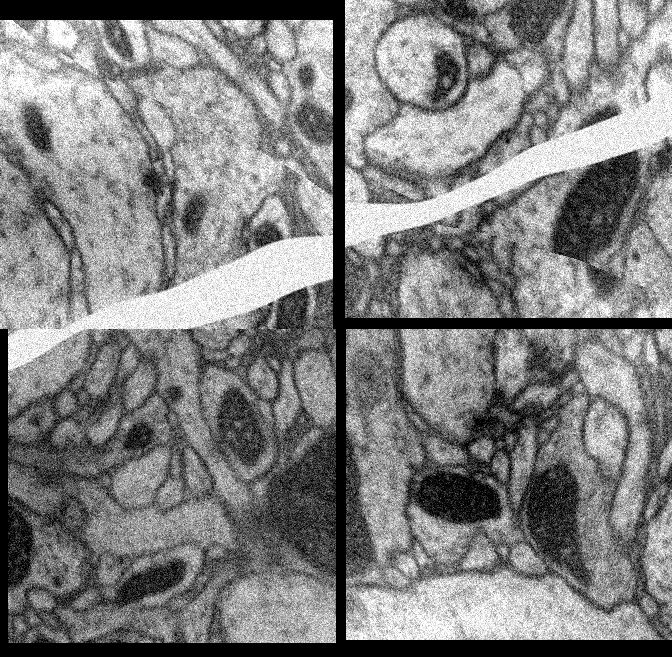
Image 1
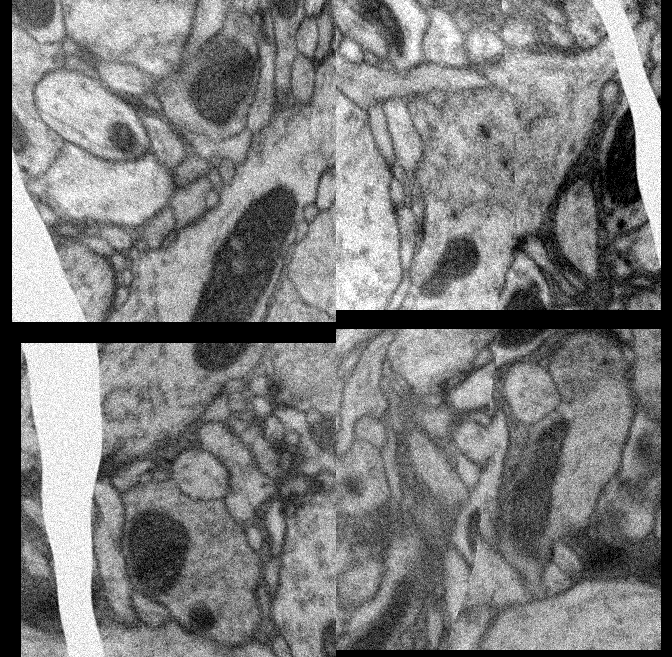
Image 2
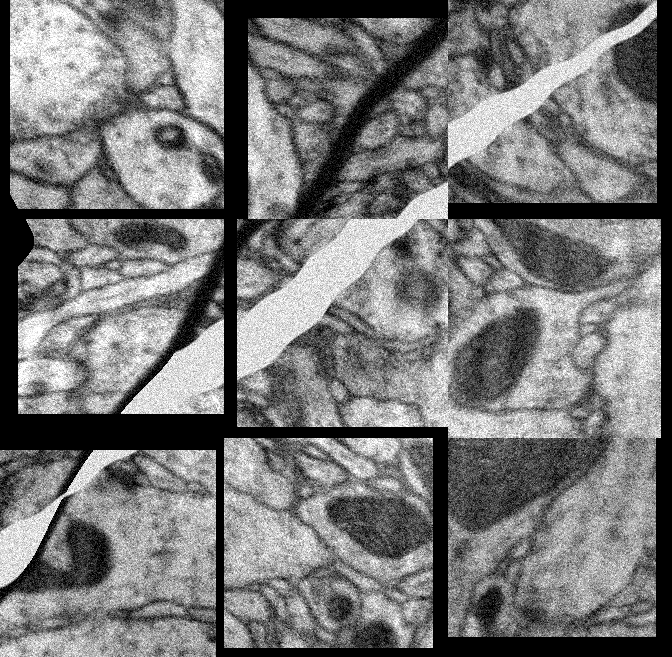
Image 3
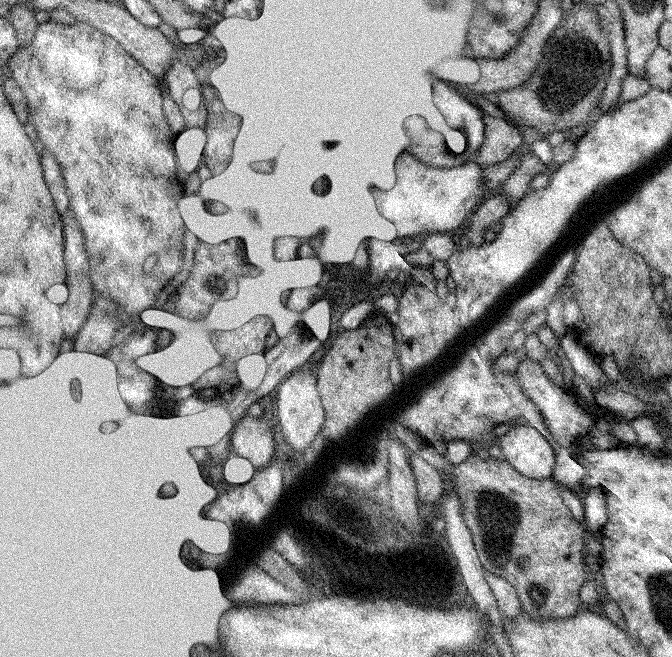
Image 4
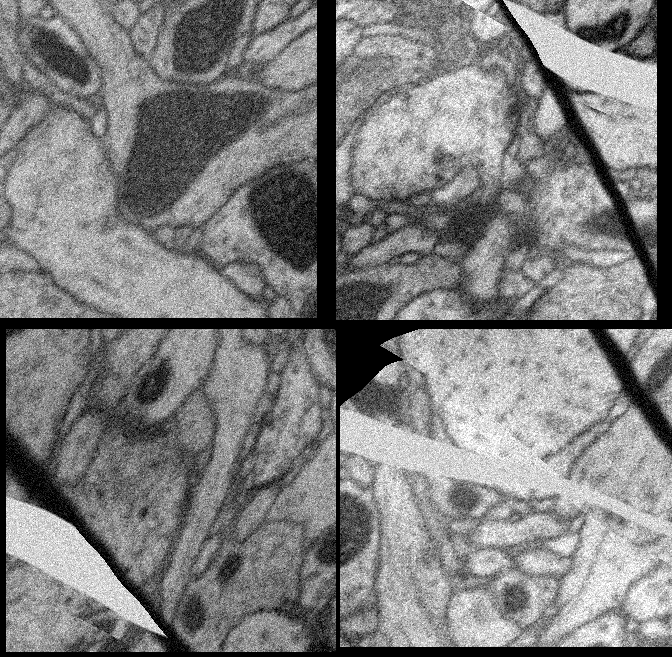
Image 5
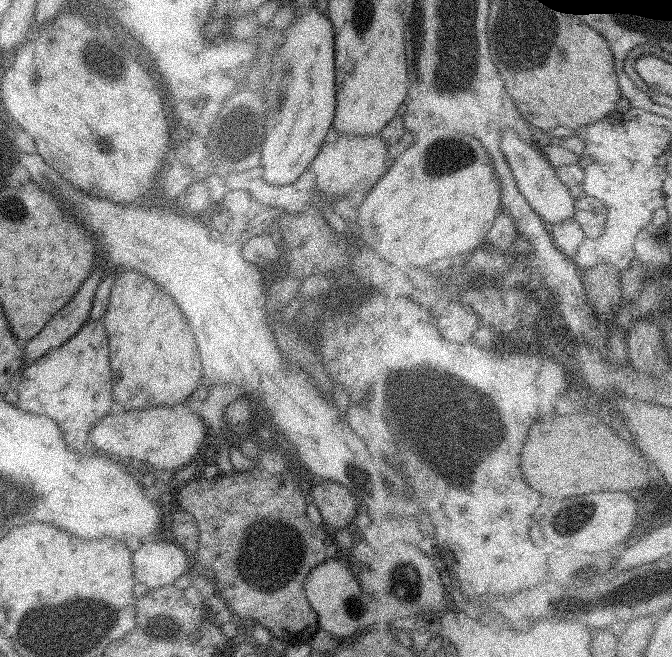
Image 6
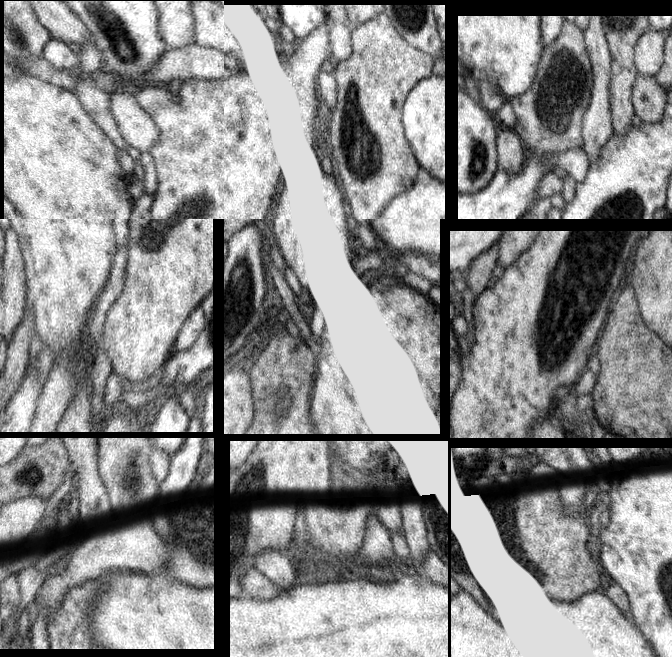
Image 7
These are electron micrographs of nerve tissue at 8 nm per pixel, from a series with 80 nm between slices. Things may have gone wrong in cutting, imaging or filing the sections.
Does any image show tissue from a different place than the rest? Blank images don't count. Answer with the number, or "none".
6

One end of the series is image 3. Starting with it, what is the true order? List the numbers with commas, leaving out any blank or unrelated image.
3, 5, 1, 7, 2, 4

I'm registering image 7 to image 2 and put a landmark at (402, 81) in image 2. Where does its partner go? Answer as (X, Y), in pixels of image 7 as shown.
(127, 76)

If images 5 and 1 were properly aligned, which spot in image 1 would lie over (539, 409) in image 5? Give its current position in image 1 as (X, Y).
(31, 312)

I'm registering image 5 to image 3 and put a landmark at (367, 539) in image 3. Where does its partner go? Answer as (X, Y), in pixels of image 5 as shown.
(201, 12)

